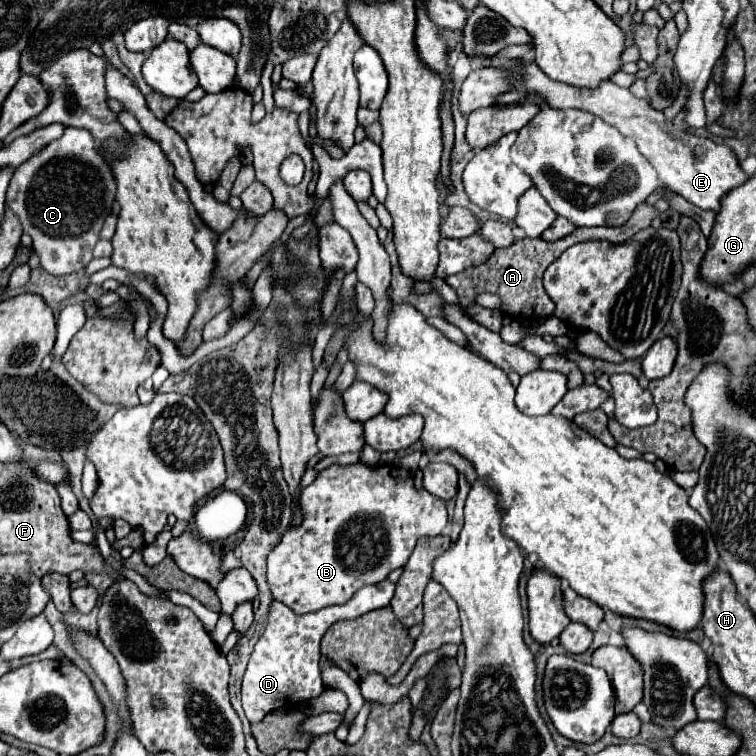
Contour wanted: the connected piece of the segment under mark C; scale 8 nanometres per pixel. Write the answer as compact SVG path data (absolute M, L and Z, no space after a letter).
M66 128L62 138L50 142L14 170L6 194L6 206L18 216L24 234L32 238L32 248L40 258L40 266L50 274L72 274L82 270L92 260L92 248L98 242L106 216L110 214L114 194L114 176L110 166L106 166L106 162L96 154L94 136L82 128Z

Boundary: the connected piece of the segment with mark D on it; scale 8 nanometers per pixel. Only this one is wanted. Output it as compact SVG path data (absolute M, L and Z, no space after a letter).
M384 580L382 584L360 588L346 604L326 606L318 612L310 612L302 616L294 614L282 602L272 600L268 610L266 630L254 646L254 652L250 656L250 662L242 680L242 708L246 712L246 718L252 724L256 724L272 710L298 706L310 698L320 696L324 690L324 684L320 678L318 660L320 660L320 640L324 632L334 622L354 620L370 610L388 606L392 596L394 596L394 584Z

